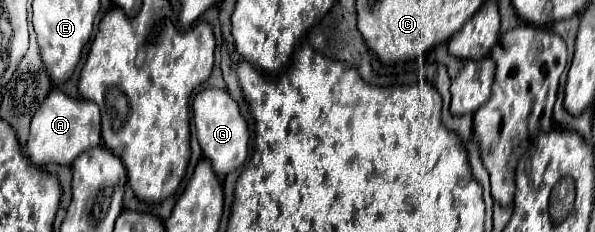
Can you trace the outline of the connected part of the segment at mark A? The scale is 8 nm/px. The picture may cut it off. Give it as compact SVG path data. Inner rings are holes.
M52 89L38 113L32 117L26 153L34 165L58 163L72 165L72 161L86 149L100 145L100 109L92 101L72 99L60 89Z

